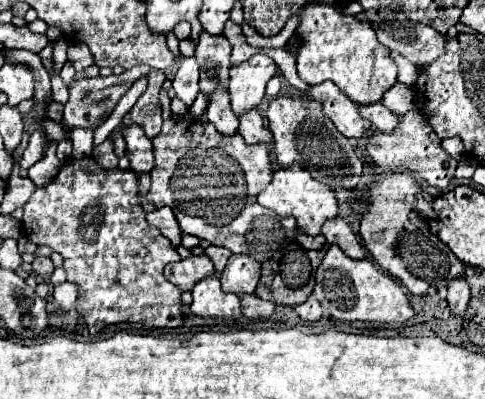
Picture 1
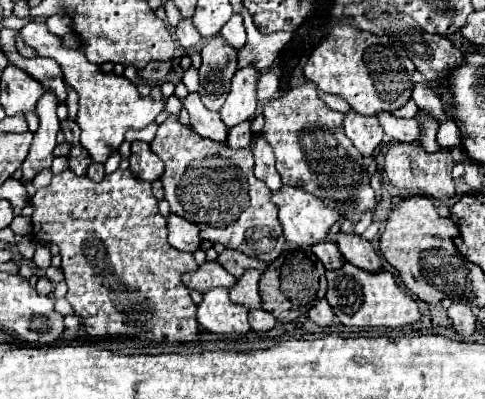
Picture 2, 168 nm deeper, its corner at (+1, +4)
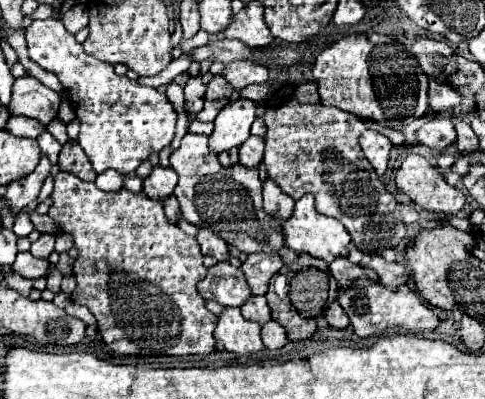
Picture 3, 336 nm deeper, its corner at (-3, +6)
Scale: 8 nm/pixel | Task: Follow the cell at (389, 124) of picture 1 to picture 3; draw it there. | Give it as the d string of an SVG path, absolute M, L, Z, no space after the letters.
M436 118L426 122L420 130L418 130L418 142L428 146L428 148L436 148L442 150L450 144L456 144L458 134L456 134L456 126L450 118Z

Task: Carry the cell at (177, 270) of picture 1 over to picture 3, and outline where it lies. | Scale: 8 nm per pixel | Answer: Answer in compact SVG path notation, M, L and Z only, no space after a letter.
M218 262L208 268L208 276L198 284L198 290L204 300L214 300L222 306L240 308L250 298L250 286L242 270L230 262Z

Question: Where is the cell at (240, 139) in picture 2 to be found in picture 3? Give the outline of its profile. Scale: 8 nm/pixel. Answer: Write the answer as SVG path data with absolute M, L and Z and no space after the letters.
M250 136L248 142L240 146L240 164L246 168L258 168L264 156L264 138Z

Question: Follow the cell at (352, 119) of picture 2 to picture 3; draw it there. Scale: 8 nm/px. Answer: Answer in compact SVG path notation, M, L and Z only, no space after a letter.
M366 130L360 136L360 146L362 146L362 152L364 152L366 160L376 170L376 174L384 176L384 172L388 168L388 154L390 154L392 142L376 130Z

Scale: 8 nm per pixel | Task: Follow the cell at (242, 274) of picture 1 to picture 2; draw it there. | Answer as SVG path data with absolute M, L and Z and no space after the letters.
M254 268L244 270L244 274L236 280L234 288L230 288L230 300L236 304L244 304L246 308L260 308L258 280L260 280L258 270Z

